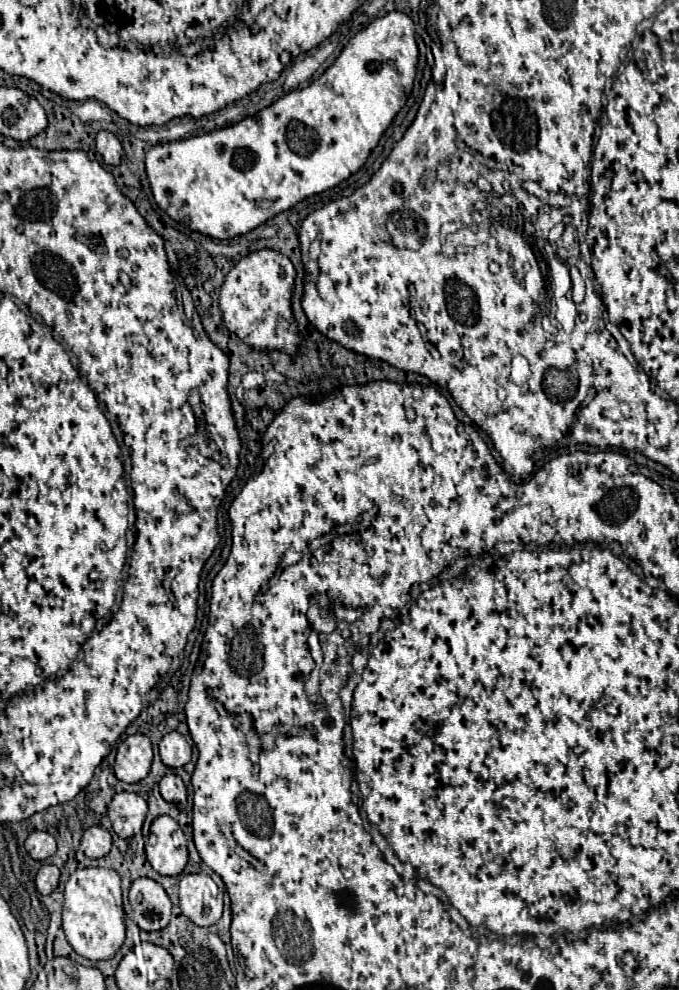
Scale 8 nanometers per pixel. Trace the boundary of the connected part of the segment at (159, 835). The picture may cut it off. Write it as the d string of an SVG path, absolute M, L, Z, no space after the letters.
M171 816L155 818L145 852L155 872L179 876L187 864L187 838L181 826Z

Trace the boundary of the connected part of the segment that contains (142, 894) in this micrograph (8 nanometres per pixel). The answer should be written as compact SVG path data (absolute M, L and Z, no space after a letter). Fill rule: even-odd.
M137 878L129 888L129 904L133 908L133 920L145 932L161 930L171 920L171 900L163 886L151 878Z

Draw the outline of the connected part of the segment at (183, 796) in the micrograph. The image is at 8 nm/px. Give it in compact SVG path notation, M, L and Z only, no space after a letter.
M173 772L165 774L159 782L159 788L161 788L161 796L167 802L173 802L173 804L185 804L187 802L187 788L177 774L173 774Z

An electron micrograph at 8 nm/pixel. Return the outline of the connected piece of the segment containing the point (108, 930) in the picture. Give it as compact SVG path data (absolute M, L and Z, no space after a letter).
M79 868L65 884L63 930L77 954L93 962L111 958L125 940L121 878L109 868Z

